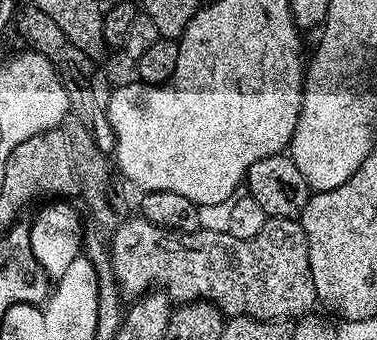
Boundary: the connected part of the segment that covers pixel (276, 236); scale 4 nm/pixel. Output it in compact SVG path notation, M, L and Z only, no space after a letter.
M133 215L128 220L117 225L112 230L113 243L108 246L109 257L113 263L114 277L117 286L120 289L122 298L136 299L143 293L148 293L154 287L160 287L169 294L170 302L184 303L187 301L209 301L221 310L226 318L230 317L254 317L260 321L285 321L292 319L300 319L310 312L312 305L318 304L317 292L315 291L315 283L311 279L311 263L309 262L309 248L307 247L307 235L303 231L300 220L291 217L271 217L268 218L263 227L263 231L259 231L257 237L251 239L235 239L227 233L220 233L219 231L207 231L199 228L194 233L180 233L179 231L171 231L159 227L155 223L151 223L146 217L140 215Z

